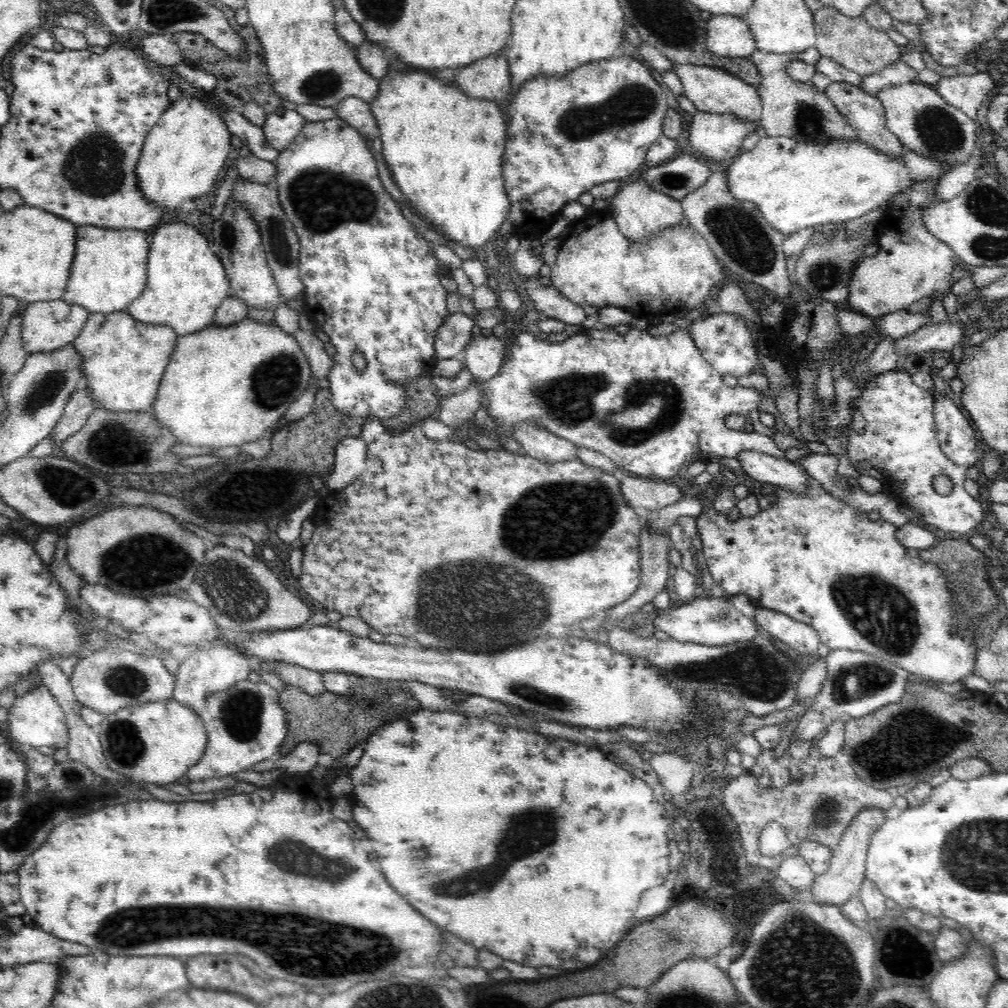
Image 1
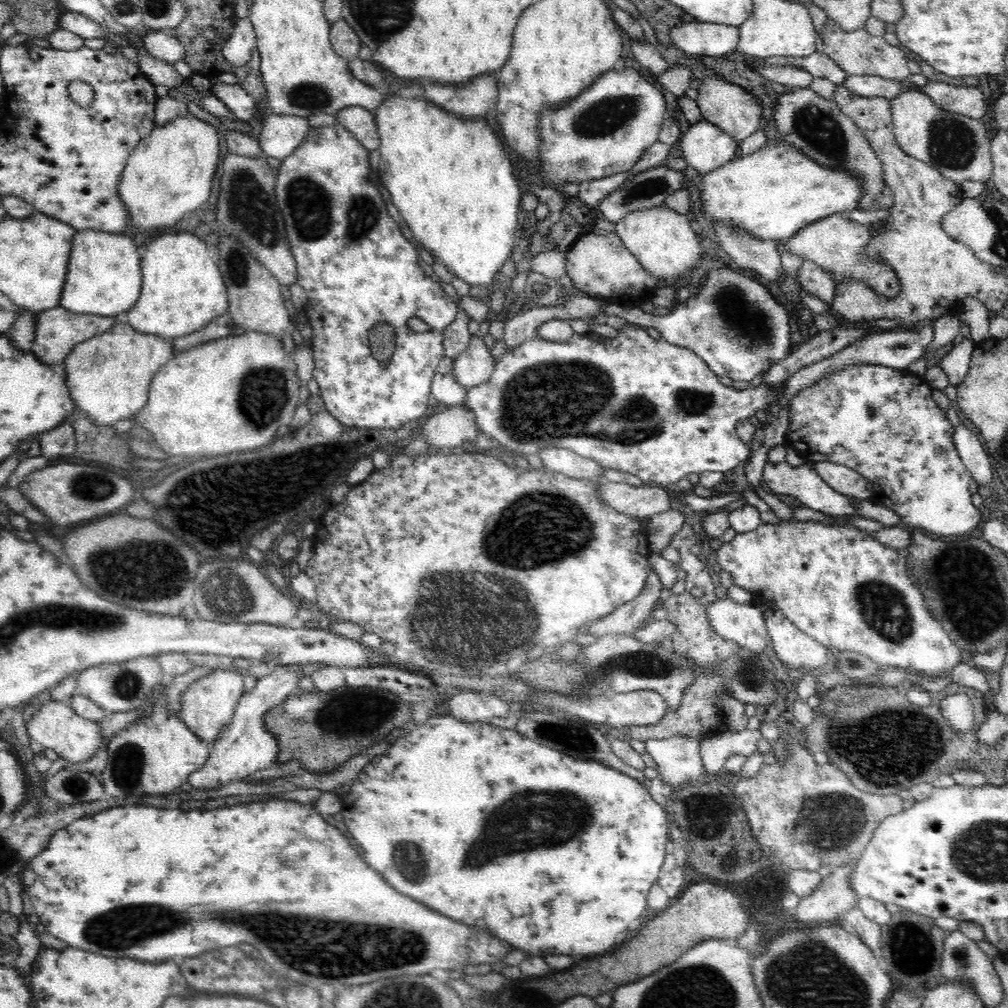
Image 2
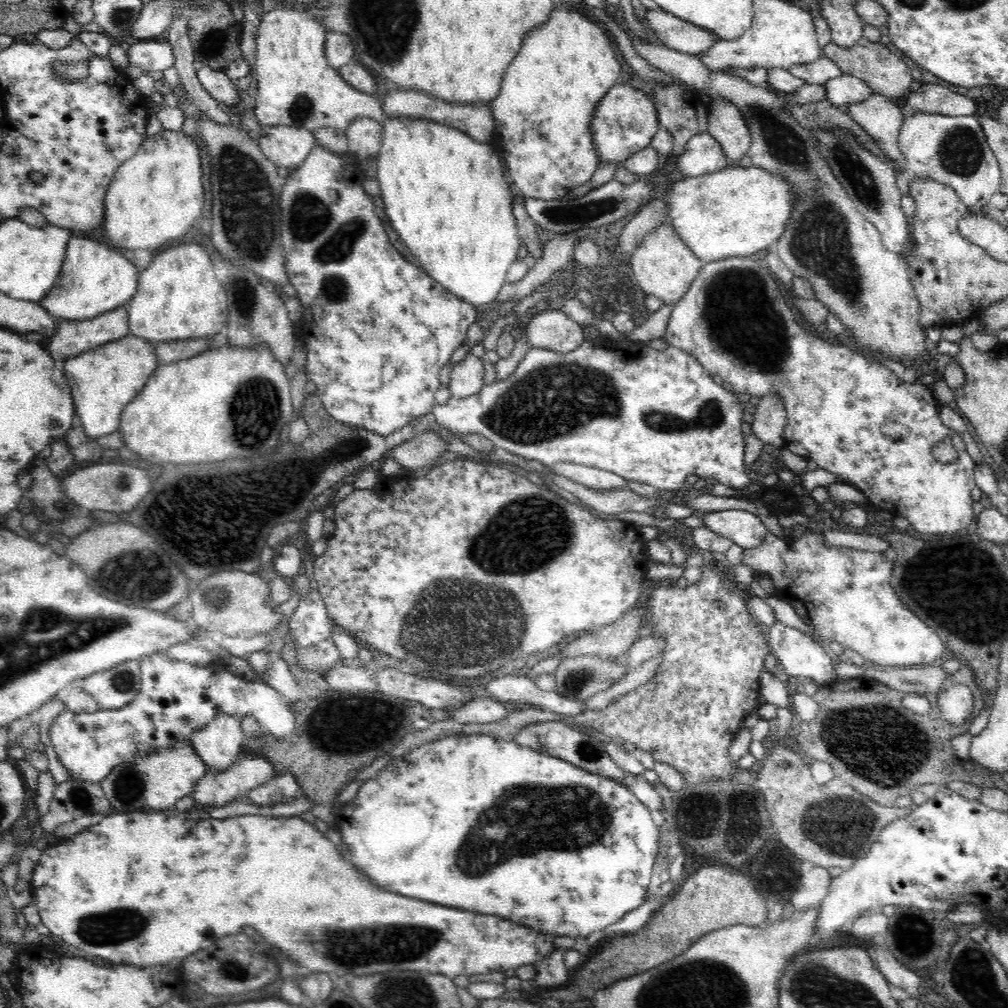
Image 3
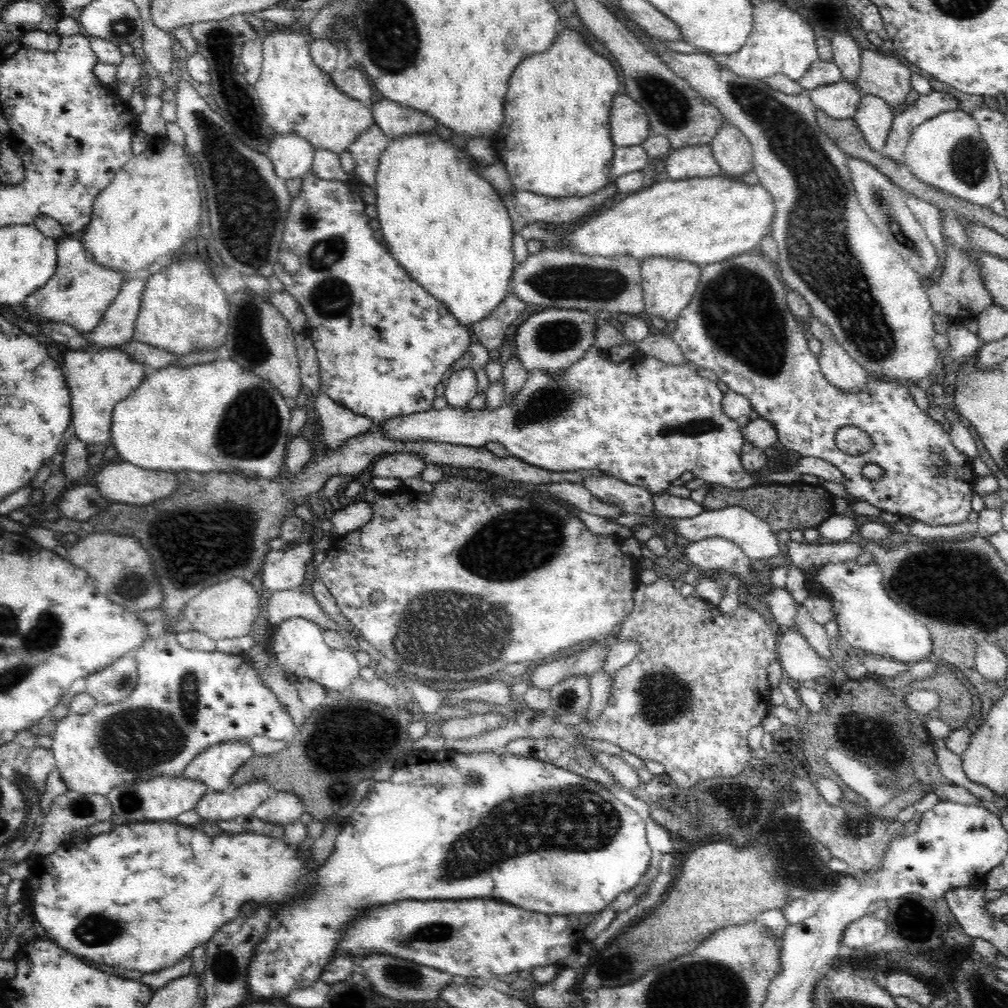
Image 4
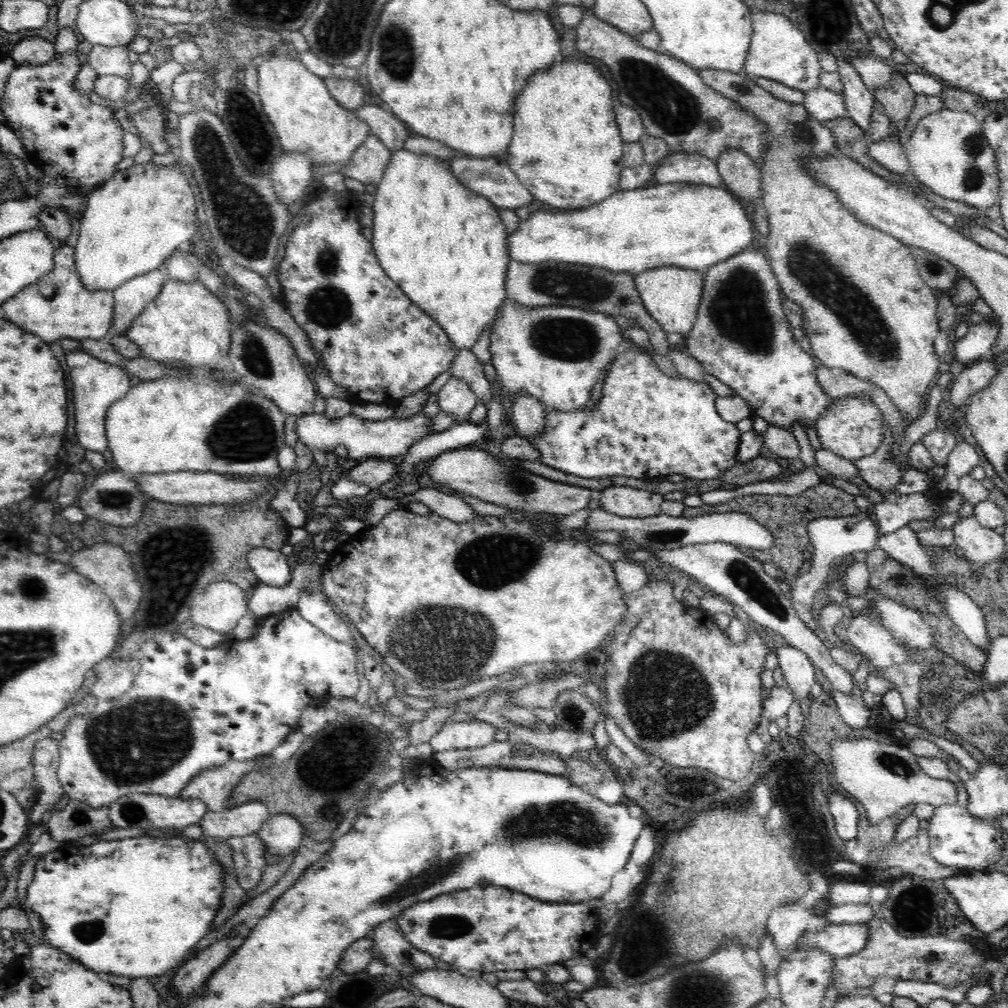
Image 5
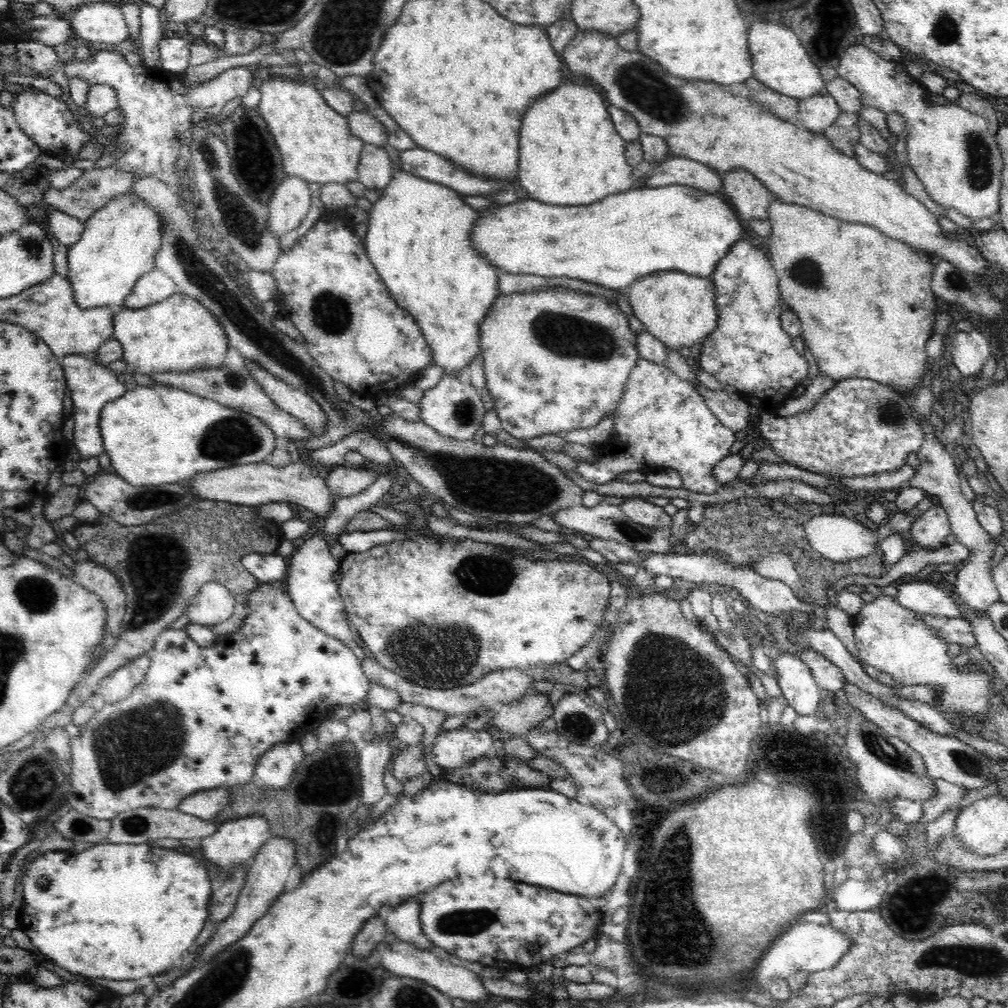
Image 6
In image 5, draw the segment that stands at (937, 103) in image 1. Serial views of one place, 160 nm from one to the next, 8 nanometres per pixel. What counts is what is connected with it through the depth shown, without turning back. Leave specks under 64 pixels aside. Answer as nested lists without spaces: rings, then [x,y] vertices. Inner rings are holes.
[[[942,109],[922,117],[905,145],[910,174],[934,194],[983,210],[999,200],[997,158],[982,125],[970,112]]]

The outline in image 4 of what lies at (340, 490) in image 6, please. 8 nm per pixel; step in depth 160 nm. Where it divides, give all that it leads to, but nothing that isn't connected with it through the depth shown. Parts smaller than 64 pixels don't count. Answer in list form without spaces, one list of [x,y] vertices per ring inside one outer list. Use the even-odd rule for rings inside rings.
[[[394,452],[374,463],[372,476],[378,478],[414,478],[421,474],[427,463],[413,452]]]

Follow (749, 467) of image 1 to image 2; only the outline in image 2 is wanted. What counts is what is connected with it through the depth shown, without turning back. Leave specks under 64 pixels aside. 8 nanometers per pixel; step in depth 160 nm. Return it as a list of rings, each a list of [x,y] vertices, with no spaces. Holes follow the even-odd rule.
[[[805,460],[804,464],[799,467],[792,467],[786,461],[780,462],[780,464],[766,462],[763,468],[763,480],[772,492],[793,496],[800,500],[800,503],[823,512],[825,515],[853,517],[858,514],[856,501],[852,501],[848,495],[834,490],[827,482],[824,482],[822,477],[812,468],[811,461]]]

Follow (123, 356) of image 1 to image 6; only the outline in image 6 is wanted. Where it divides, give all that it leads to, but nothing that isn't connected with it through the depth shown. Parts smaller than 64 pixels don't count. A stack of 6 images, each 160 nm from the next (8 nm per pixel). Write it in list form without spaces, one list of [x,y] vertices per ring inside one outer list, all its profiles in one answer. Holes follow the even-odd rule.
[[[69,355],[60,361],[65,373],[70,398],[73,402],[75,421],[74,442],[81,458],[98,457],[104,452],[103,438],[100,429],[101,410],[111,400],[124,396],[127,391],[119,373],[108,366],[96,363],[92,357],[84,355]]]

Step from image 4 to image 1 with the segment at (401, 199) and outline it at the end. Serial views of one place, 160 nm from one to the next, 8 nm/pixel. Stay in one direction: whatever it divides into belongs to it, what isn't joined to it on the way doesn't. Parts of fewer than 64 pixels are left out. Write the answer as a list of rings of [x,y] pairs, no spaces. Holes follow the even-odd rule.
[[[422,70],[410,72],[410,74],[399,73],[395,77],[386,76],[379,81],[378,96],[371,102],[371,111],[375,116],[379,128],[379,137],[383,144],[383,157],[389,166],[394,182],[400,187],[400,192],[407,198],[410,205],[425,218],[429,220],[438,231],[454,240],[460,246],[466,246],[470,250],[482,248],[486,242],[492,240],[492,236],[500,230],[500,226],[506,222],[506,214],[510,212],[510,197],[506,193],[504,187],[504,179],[502,179],[502,156],[506,150],[506,120],[504,114],[500,111],[495,100],[478,100],[470,98],[465,92],[462,92],[456,85],[448,85],[440,83],[435,76],[422,73]]]

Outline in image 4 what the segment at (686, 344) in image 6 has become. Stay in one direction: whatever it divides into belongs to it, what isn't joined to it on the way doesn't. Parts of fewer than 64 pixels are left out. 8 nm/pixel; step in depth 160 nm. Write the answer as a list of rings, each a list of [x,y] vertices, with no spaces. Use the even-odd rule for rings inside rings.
[[[648,256],[641,262],[641,281],[645,312],[650,316],[659,316],[667,322],[678,321],[679,315],[692,301],[699,286],[702,267],[687,260]]]

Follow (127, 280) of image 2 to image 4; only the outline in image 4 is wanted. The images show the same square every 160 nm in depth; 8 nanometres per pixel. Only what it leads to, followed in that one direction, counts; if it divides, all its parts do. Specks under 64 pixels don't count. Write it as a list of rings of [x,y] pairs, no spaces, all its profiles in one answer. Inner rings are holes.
[[[75,236],[61,238],[57,244],[57,269],[52,278],[32,292],[24,302],[28,315],[48,323],[62,323],[74,327],[78,332],[92,332],[98,327],[107,309],[113,304],[114,298],[120,294],[122,284],[130,276],[128,272],[118,272],[109,268],[102,268]]]

